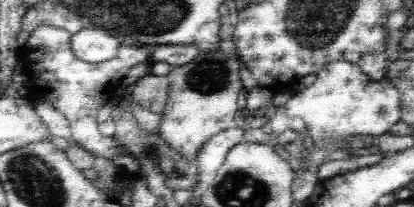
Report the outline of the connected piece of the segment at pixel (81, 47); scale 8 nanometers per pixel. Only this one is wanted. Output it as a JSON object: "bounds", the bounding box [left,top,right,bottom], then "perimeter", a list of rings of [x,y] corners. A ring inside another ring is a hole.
{"bounds":[71,24,124,65],"perimeter":[[[87,24],[71,39],[72,50],[81,60],[100,65],[118,55],[124,43],[107,31]]]}

